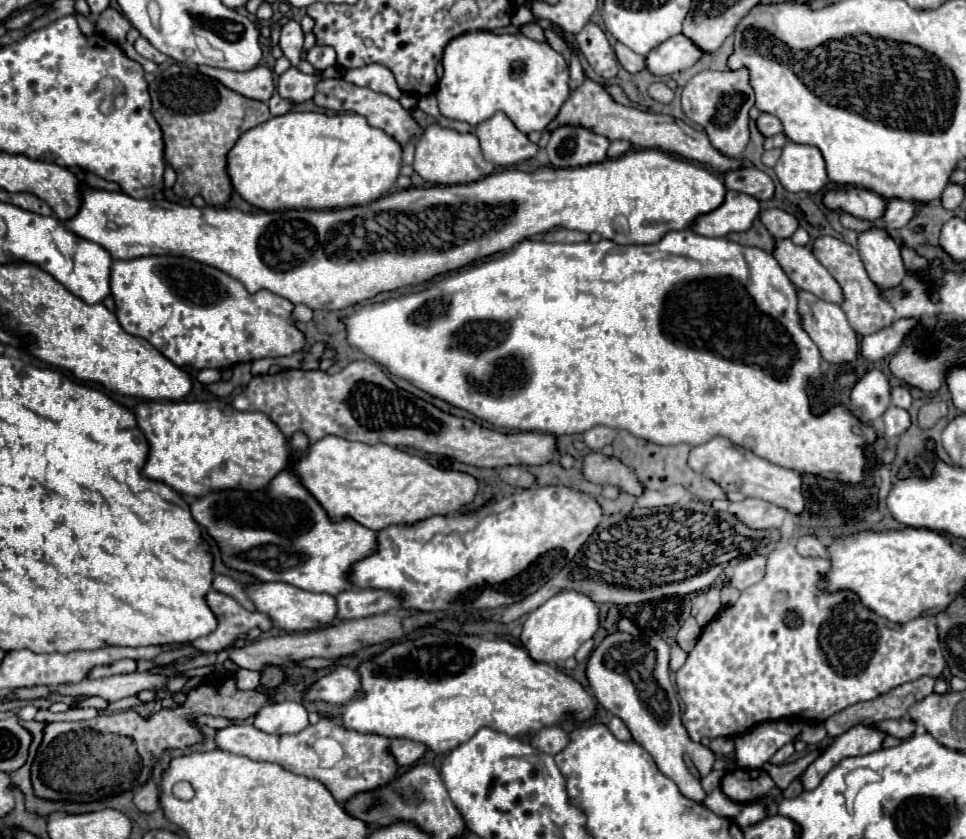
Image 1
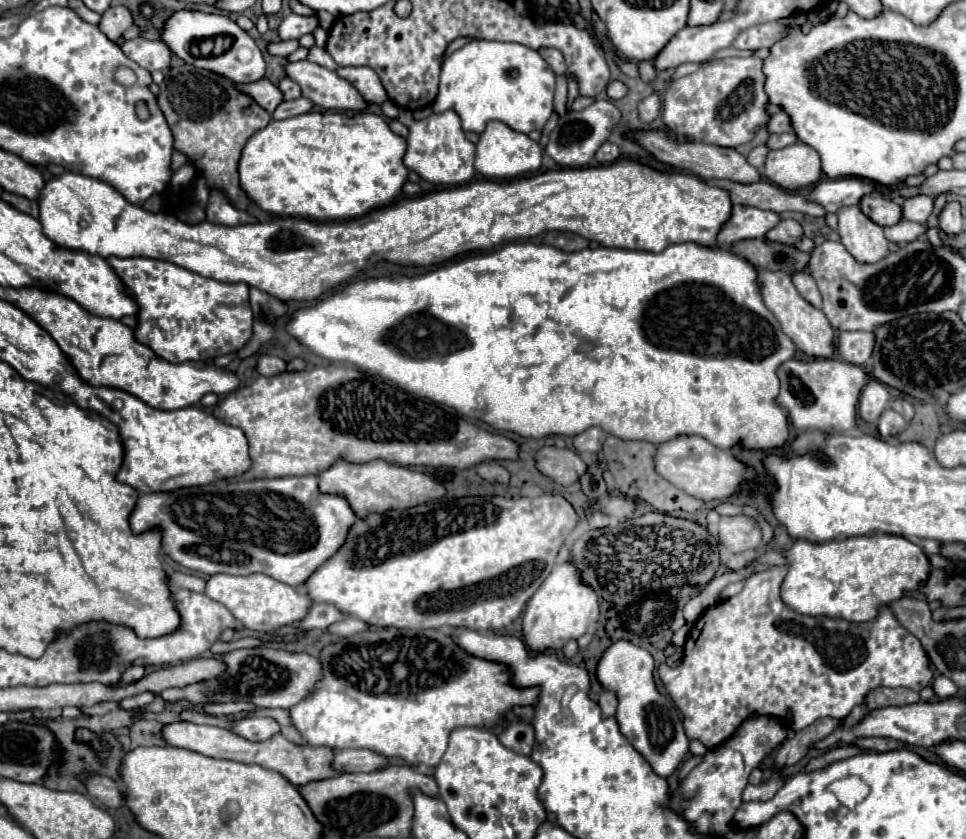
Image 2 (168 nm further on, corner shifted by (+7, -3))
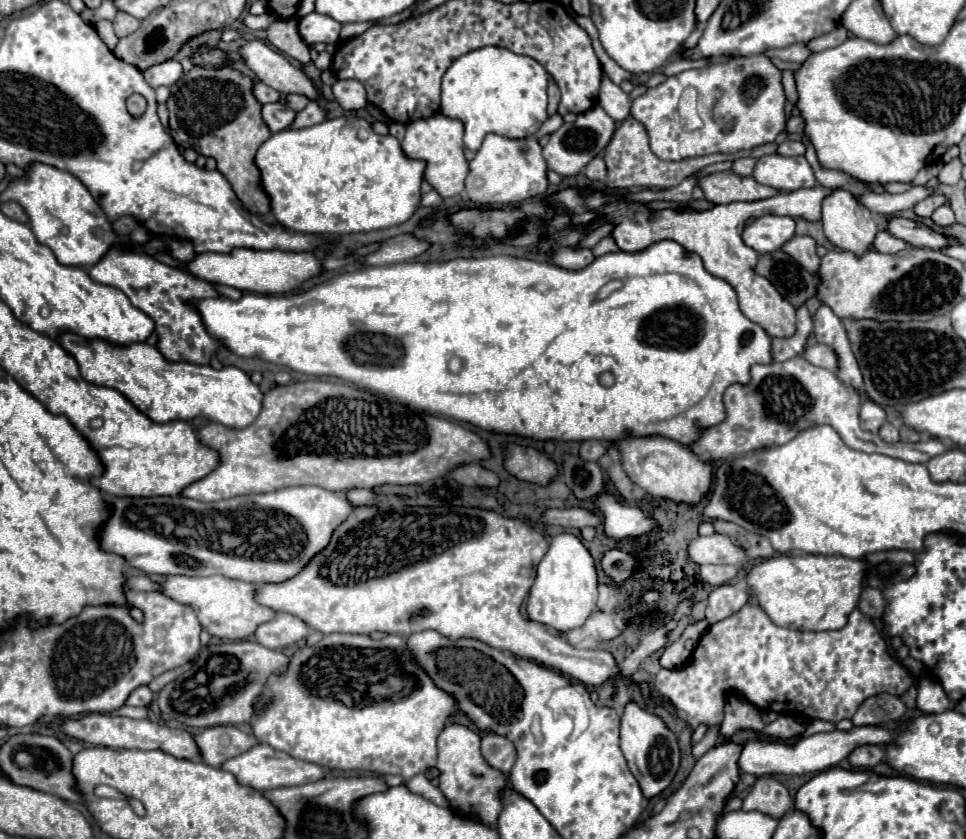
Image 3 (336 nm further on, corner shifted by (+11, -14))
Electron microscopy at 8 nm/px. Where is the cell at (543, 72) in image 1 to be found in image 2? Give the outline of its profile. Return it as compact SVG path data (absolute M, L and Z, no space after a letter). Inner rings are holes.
M474 39L462 49L454 51L442 65L440 73L440 91L436 95L436 101L432 103L434 113L444 113L444 111L456 111L462 129L464 131L474 131L482 133L488 121L502 121L510 129L520 131L520 133L530 133L534 129L542 131L546 121L550 119L554 111L554 81L556 75L550 69L550 65L540 57L538 51L520 45L520 43L502 43L502 41L484 41L484 39Z

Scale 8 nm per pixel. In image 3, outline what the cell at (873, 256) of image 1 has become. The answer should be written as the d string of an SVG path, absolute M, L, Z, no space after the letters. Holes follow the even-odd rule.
M834 188L824 200L822 200L822 224L824 224L824 234L826 238L848 252L856 252L858 256L862 256L864 252L868 252L870 244L874 242L874 236L878 232L878 224L874 214L858 202L858 198L846 190L846 188Z

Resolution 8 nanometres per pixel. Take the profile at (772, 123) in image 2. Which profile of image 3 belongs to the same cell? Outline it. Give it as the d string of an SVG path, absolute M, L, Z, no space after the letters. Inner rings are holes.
M794 112L794 116L788 120L788 124L786 124L786 130L788 132L794 132L794 134L802 134L804 132L804 126L806 126L806 122L804 122L804 118L800 116L800 112Z

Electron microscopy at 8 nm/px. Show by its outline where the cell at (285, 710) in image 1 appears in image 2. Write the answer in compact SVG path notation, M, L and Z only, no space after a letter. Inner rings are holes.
M246 717L236 723L234 731L250 741L266 741L272 735L280 733L280 725L272 717Z

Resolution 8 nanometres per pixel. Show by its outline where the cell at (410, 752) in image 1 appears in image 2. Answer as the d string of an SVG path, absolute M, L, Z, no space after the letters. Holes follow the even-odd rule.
M342 749L336 751L334 769L340 773L372 773L388 765L388 757L370 749Z

